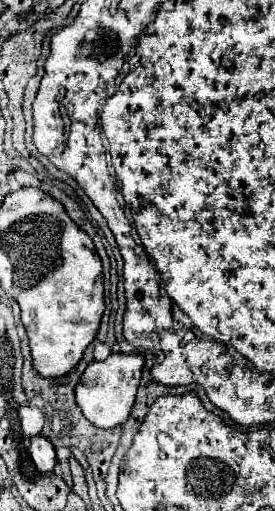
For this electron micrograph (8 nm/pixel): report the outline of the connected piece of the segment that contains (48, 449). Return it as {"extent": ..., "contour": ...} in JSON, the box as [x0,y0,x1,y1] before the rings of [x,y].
{"extent":[28,435,56,473],"contour":[[[42,435],[32,437],[28,451],[30,451],[30,457],[40,473],[50,473],[54,469],[56,453],[54,453],[54,445],[50,443],[50,439],[46,439]]]}

